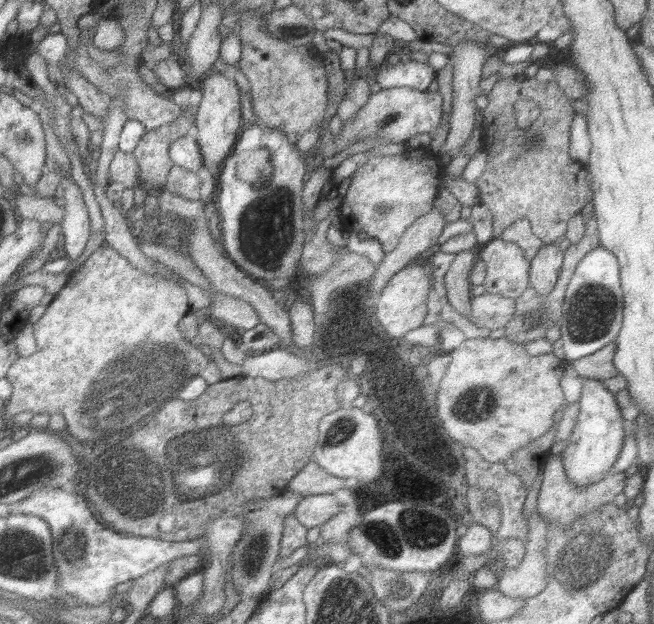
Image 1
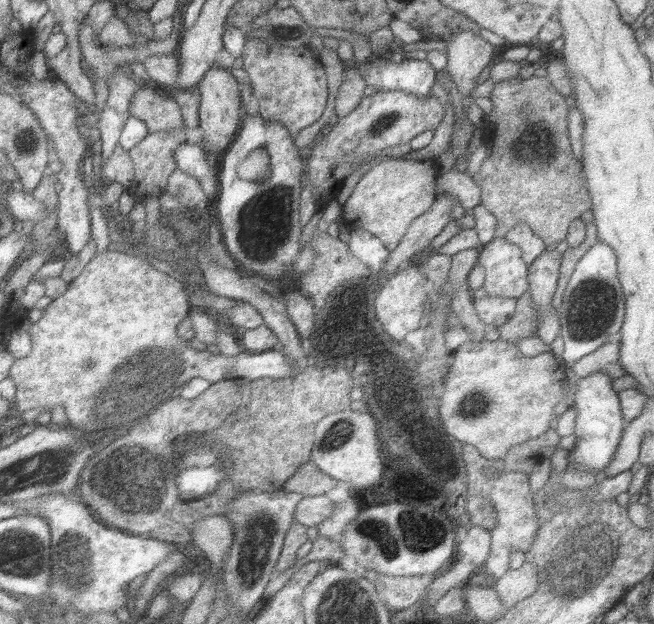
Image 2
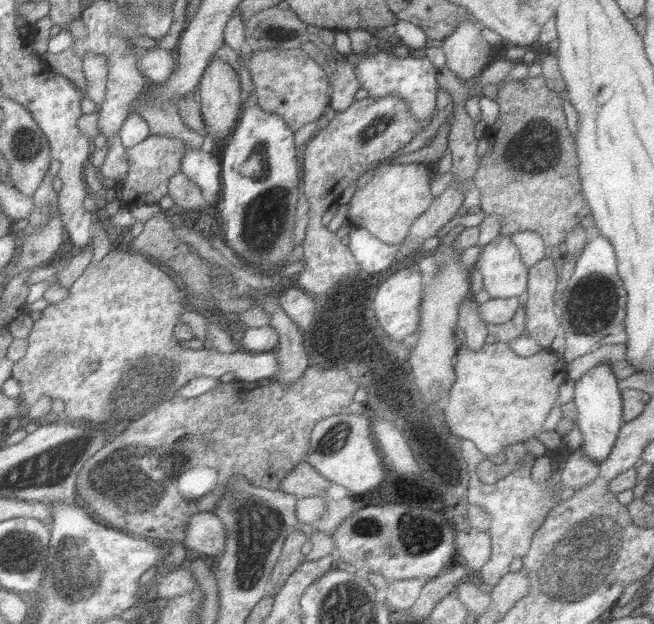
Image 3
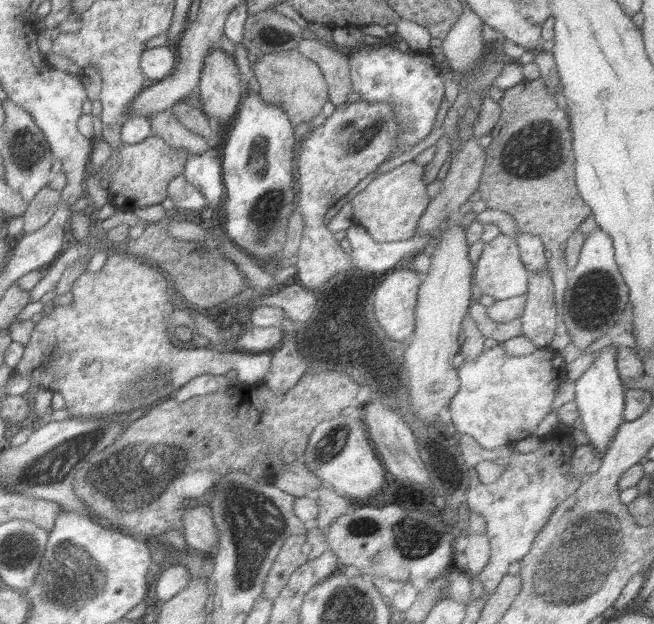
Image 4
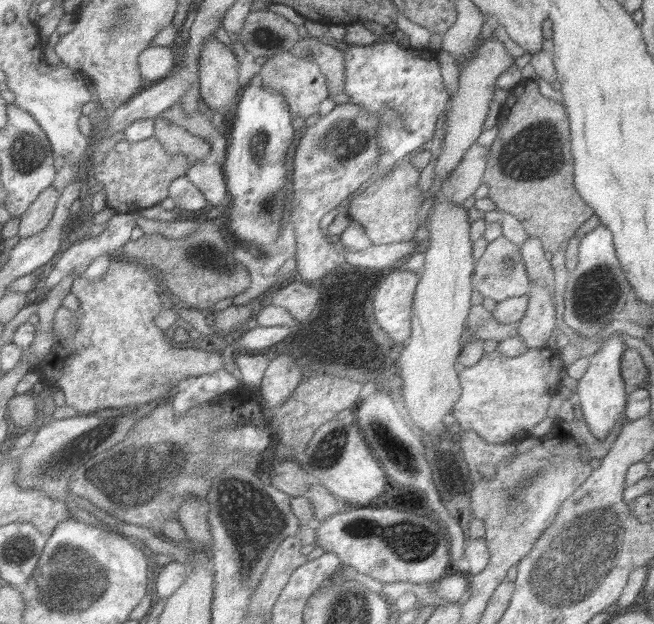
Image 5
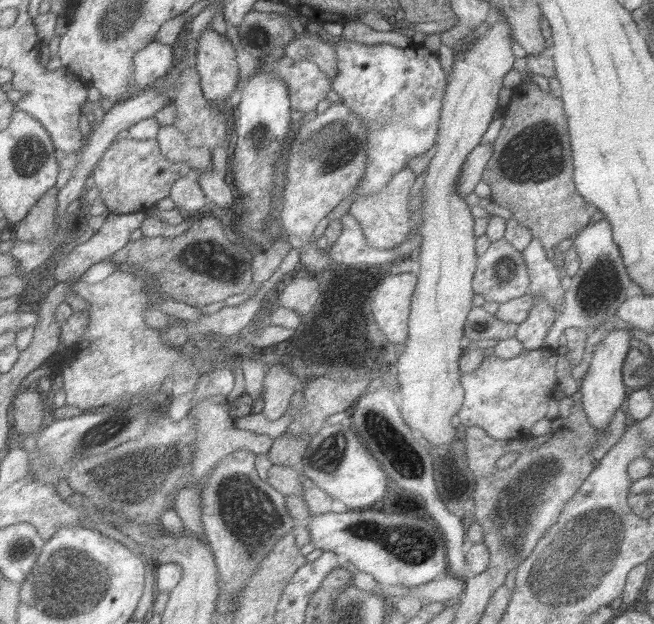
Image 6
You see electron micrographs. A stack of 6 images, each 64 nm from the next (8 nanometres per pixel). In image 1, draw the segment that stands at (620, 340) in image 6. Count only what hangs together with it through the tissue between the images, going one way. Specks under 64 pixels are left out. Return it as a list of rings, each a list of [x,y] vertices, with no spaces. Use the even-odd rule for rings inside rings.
[[[581,380],[581,394],[579,394],[579,418],[577,424],[567,440],[563,454],[563,468],[565,474],[573,480],[575,486],[589,486],[599,480],[605,472],[609,472],[625,444],[625,430],[627,424],[623,420],[621,408],[617,404],[615,394],[607,392],[601,380]]]

